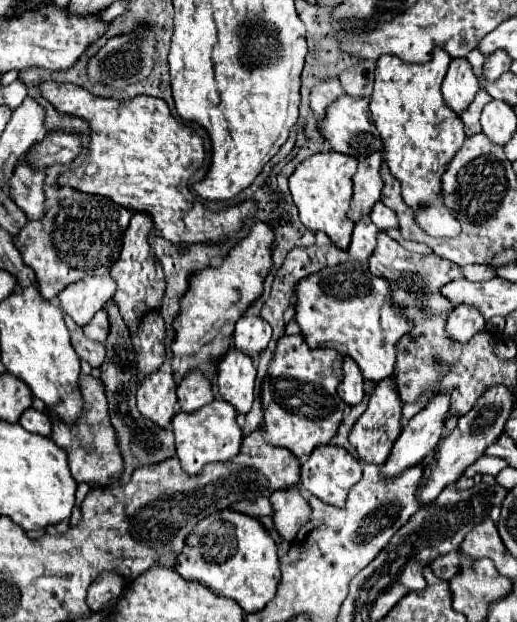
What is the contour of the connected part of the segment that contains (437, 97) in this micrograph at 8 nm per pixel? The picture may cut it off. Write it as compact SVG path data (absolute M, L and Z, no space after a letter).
M447 51L445 57L437 57L437 61L429 63L405 63L395 55L381 55L377 61L375 91L369 107L385 143L385 161L389 171L401 181L401 195L405 203L415 209L417 223L431 237L455 237L461 233L459 221L441 205L437 195L441 191L445 165L465 139L459 113L473 101L477 91L479 81L473 73L473 65L465 57L455 57L451 61Z

